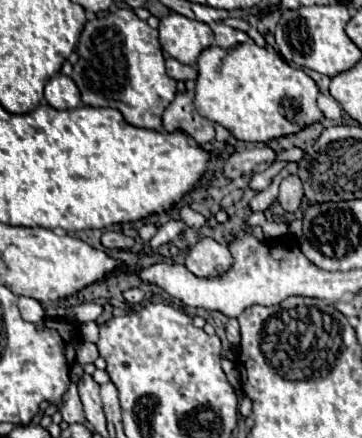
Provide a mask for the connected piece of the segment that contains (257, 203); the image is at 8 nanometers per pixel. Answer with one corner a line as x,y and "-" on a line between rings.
297,162
287,163
280,173
274,177
269,187
262,192
257,193
260,196
254,196
252,198
249,202
249,208
252,213
247,217
247,225
249,225
249,227
261,225
261,223
265,221
265,219
263,219
263,213
274,202
274,200
276,200
281,181
290,174
296,174
297,171

